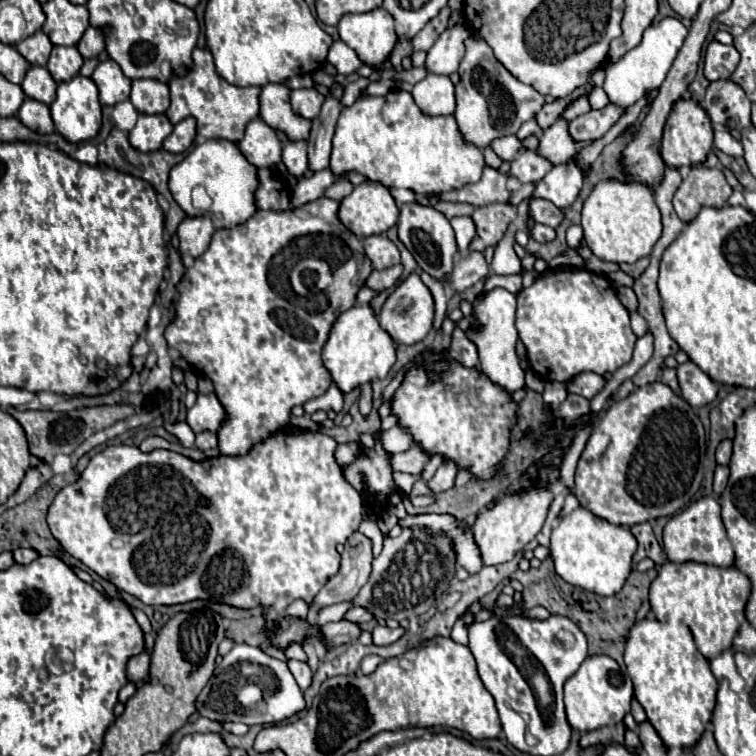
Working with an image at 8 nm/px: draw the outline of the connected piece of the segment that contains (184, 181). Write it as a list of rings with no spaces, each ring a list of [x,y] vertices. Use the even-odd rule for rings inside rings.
[[[206,139],[204,143],[196,145],[190,155],[172,169],[168,185],[172,189],[172,195],[176,197],[176,203],[184,209],[186,215],[192,215],[192,189],[198,185],[206,187],[208,195],[214,201],[206,215],[212,219],[216,229],[244,223],[256,211],[252,197],[252,193],[256,191],[256,167],[246,161],[236,143],[226,139]]]

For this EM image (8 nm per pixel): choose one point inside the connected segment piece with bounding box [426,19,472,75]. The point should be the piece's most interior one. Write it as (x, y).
(444, 58)

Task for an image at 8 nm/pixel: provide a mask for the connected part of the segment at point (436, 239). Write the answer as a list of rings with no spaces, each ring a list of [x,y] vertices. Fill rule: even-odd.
[[[418,203],[404,205],[400,209],[400,219],[398,219],[398,237],[406,245],[406,249],[414,255],[422,271],[430,273],[438,281],[444,281],[444,277],[452,273],[458,245],[450,221],[440,211],[436,211],[434,207],[422,207]]]

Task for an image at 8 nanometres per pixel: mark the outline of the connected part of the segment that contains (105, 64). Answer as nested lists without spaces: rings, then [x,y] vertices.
[[[112,59],[98,63],[98,67],[92,73],[92,81],[98,85],[102,105],[116,105],[130,97],[132,81],[122,73],[120,65]]]

